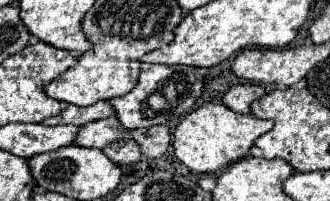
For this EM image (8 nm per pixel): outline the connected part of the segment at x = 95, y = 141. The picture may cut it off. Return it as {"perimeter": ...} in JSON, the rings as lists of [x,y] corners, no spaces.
{"perimeter":[[[116,117],[92,121],[78,129],[74,145],[88,147],[88,149],[104,149],[104,145],[120,139],[126,135],[126,129],[120,125]]]}

